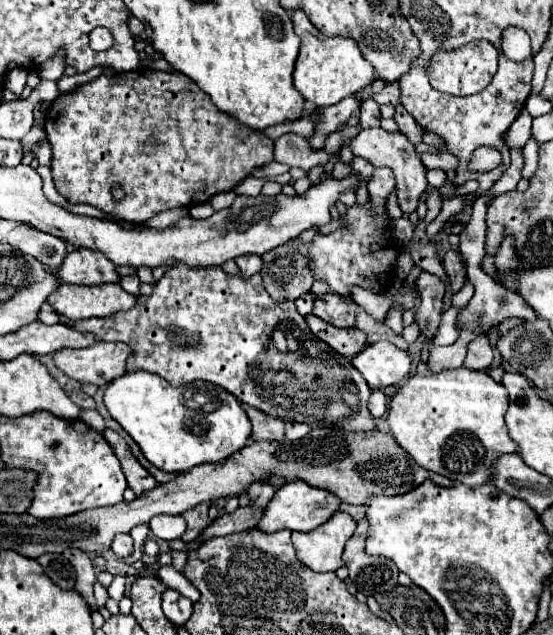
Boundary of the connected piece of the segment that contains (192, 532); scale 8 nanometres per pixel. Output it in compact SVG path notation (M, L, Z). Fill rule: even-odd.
M203 502L203 504L197 504L195 508L181 514L187 525L186 531L181 536L185 542L193 542L201 534L201 530L211 522L209 516L207 516L207 510L209 510L209 504Z

